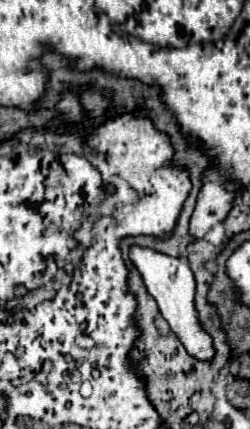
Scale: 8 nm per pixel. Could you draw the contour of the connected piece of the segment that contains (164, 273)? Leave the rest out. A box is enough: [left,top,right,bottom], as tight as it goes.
[129,247,215,361]

